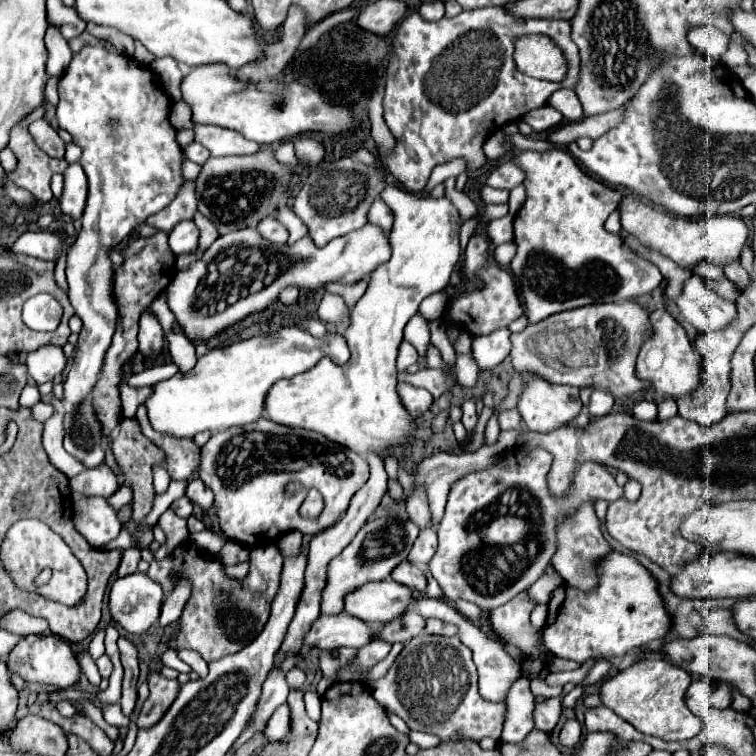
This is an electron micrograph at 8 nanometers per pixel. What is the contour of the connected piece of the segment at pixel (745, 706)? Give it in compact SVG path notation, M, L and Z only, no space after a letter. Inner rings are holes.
M731 687L731 697L733 697L733 701L731 701L731 707L735 709L735 711L749 711L751 709L751 701L747 701L747 697L743 697L739 691L735 691L733 687Z

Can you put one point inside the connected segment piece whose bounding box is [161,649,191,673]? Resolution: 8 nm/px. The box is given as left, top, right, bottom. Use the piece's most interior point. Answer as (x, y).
(170, 658)

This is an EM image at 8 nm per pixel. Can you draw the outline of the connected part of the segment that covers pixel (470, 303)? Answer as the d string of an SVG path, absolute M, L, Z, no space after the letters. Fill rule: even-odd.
M473 235L469 239L469 245L465 249L465 259L463 259L463 273L469 277L467 289L457 295L457 299L451 299L447 317L453 325L463 327L463 331L471 335L489 335L495 329L507 327L511 321L523 315L523 307L519 303L517 291L515 291L515 281L513 277L503 271L497 263L491 263L491 253L489 253L489 241L483 235ZM477 283L483 283L483 289L477 289Z

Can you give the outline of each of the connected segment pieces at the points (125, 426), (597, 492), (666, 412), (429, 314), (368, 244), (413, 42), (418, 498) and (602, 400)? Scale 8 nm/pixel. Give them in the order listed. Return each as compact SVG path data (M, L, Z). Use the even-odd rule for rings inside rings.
M123 419L119 425L119 433L113 439L113 455L119 463L119 467L125 473L125 481L133 487L133 519L141 521L149 509L151 509L151 501L155 495L153 489L153 475L151 475L151 465L157 461L163 461L163 451L159 447L155 447L147 437L143 437L139 423L135 419Z
M521 445L511 447L497 465L481 469L479 473L467 473L451 485L451 493L447 497L445 515L437 527L439 547L433 559L427 563L429 573L441 585L443 593L453 599L465 599L479 605L485 613L505 605L521 591L529 589L545 571L555 553L555 525L561 513L575 511L583 501L615 501L623 495L623 489L615 483L615 477L599 463L583 463L575 469L571 487L565 497L551 495L547 487L547 473L551 469L551 453L545 449L527 449Z
M665 399L657 403L657 407L659 407L659 421L667 421L677 415L677 403L673 399Z
M441 289L439 293L427 297L427 299L421 303L419 313L421 313L427 321L435 321L435 319L439 319L439 317L443 315L447 301L449 301L449 293L447 293L447 289Z
M371 223L333 239L325 247L317 247L311 237L303 237L289 247L263 241L255 229L231 231L219 237L201 261L175 275L173 283L167 287L167 303L187 339L207 341L247 315L267 309L287 285L297 285L303 291L317 291L327 281L355 283L387 263L389 257L389 235ZM253 283L261 283L261 287L253 287Z
M483 7L483 9L473 9L473 11L461 11L457 17L453 19L447 19L443 17L441 21L425 21L417 11L413 11L409 17L405 17L401 21L401 25L397 27L397 33L393 37L393 55L391 55L391 61L389 61L389 69L387 69L387 89L385 89L385 99L383 99L383 109L385 109L385 123L391 131L391 135L395 137L395 147L391 153L381 153L381 163L385 165L385 169L389 169L389 173L411 193L421 193L429 181L429 175L433 171L435 165L439 163L447 163L449 159L453 157L465 157L469 161L469 167L467 169L479 169L483 163L485 163L485 155L483 155L483 143L485 139L503 129L507 123L511 121L517 121L521 119L521 115L529 113L531 109L537 109L537 107L543 107L549 99L549 95L557 89L575 89L577 83L579 83L579 75L581 75L581 59L579 59L579 49L577 45L571 41L571 25L569 21L565 19L529 19L529 17L519 17L515 13L511 13L507 7ZM523 33L543 33L543 35L549 35L561 49L563 53L569 57L569 73L565 77L565 81L561 83L551 83L551 81L541 81L541 79L533 79L533 77L527 77L523 73L519 73L515 69L515 63L513 63L513 37L515 35L523 35Z
M413 485L413 491L407 497L407 513L409 513L411 521L415 521L419 527L429 525L427 495L425 495L425 489L419 489L419 485Z
M601 389L593 391L588 404L591 417L603 417L603 415L607 415L613 409L613 403L615 403L615 399L613 399L611 393L601 391Z

